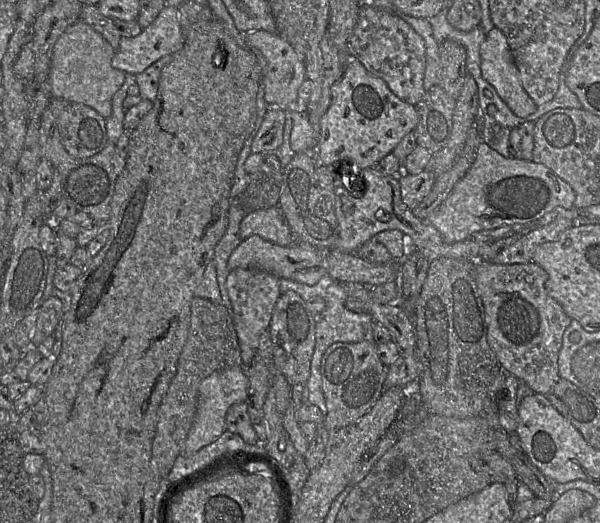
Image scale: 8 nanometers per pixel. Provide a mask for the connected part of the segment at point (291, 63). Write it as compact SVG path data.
M258 30L244 34L244 40L249 48L258 49L267 63L267 74L265 77L266 112L273 109L287 110L288 106L295 102L298 90L306 79L306 68L300 56L292 46L282 39L277 33Z

